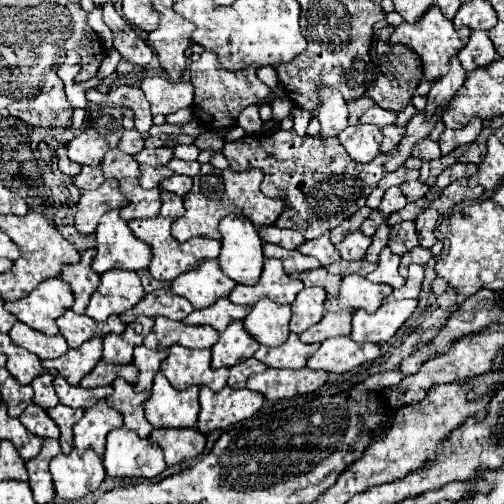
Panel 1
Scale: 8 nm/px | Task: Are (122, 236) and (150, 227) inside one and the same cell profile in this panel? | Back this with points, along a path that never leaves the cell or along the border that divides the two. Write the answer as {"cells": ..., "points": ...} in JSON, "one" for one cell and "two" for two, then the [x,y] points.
{"cells":"two","points":[[128,223],[133,234],[151,247],[152,260],[148,269]]}

